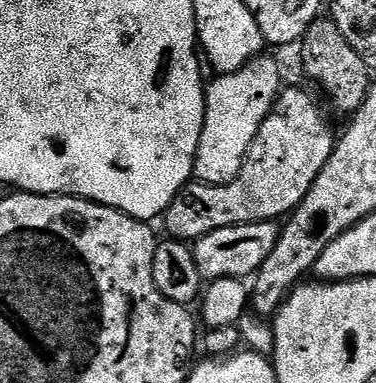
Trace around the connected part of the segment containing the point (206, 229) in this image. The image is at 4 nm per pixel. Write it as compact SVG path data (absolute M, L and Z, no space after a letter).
M283 87L268 118L264 118L256 138L252 138L252 146L248 146L238 177L227 184L204 184L201 182L185 184L176 194L176 198L172 198L172 202L164 213L165 235L183 242L196 242L200 238L204 238L216 230L224 230L228 226L259 224L269 220L278 222L289 217L304 198L304 194L308 194L312 182L316 182L316 174L320 174L320 170L324 170L336 143L336 131L334 132L329 118L326 117L327 109L325 107L322 109L318 105L319 97L315 96L310 92L305 92L302 88Z

